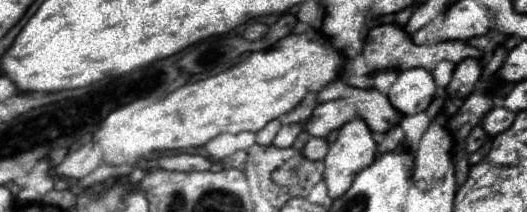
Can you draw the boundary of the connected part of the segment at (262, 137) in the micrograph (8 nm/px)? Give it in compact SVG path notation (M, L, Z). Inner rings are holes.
M278 119L270 121L262 131L258 131L258 133L256 133L256 143L258 143L258 145L264 145L264 147L272 145L272 141L274 141L276 133L280 131L280 127L282 127L282 123L280 123Z

